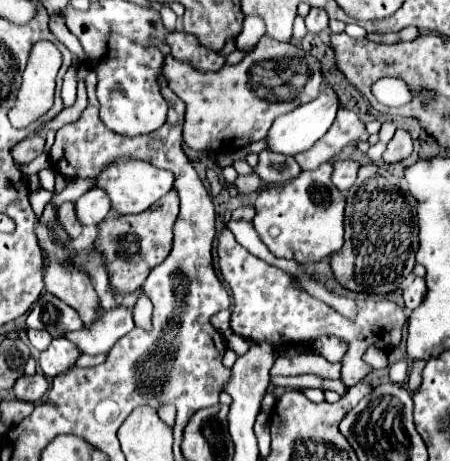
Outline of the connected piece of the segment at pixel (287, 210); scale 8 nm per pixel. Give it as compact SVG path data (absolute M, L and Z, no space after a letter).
M322 164L318 170L302 172L290 182L270 184L260 190L252 224L276 258L294 258L300 264L318 264L342 248L346 200L332 184L330 176L332 164Z

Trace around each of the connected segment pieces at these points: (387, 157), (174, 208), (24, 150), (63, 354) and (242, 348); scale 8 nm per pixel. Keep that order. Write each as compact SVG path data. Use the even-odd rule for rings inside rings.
M396 130L394 138L388 142L388 148L384 152L384 162L400 162L412 154L412 138L406 130Z
M176 190L162 196L148 212L136 216L118 216L112 220L102 220L98 224L98 238L94 248L102 252L104 266L110 278L110 288L114 296L124 296L140 288L154 266L158 266L172 248L172 226L178 218L178 196Z
M34 134L34 136L28 136L22 142L18 142L12 148L12 156L14 156L16 162L26 164L26 162L34 160L36 156L40 156L44 150L46 150L46 140L42 136L38 136L38 134Z
M66 338L53 339L48 346L48 350L40 353L38 364L44 372L44 376L58 376L62 372L66 372L76 358L80 356L78 348L74 348L74 344Z
M226 330L224 332L224 340L228 348L232 348L239 356L245 354L249 347L250 342L238 334L234 334L232 330Z

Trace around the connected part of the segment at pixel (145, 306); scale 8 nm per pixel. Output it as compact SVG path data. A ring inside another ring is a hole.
M142 294L134 306L134 322L136 326L142 326L150 330L150 316L152 316L152 302L146 294Z

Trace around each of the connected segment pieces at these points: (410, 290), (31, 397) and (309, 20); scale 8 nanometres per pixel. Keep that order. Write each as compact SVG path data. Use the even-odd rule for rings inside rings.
M414 278L412 284L404 290L406 308L414 310L416 306L420 306L422 300L424 300L424 296L426 296L426 282L424 282L424 278Z
M42 374L22 376L14 386L16 398L24 400L24 402L40 402L44 398L46 390L48 390L48 382Z
M312 8L304 22L306 22L306 28L308 28L310 34L318 34L318 32L322 32L322 30L328 28L328 16L320 8Z

